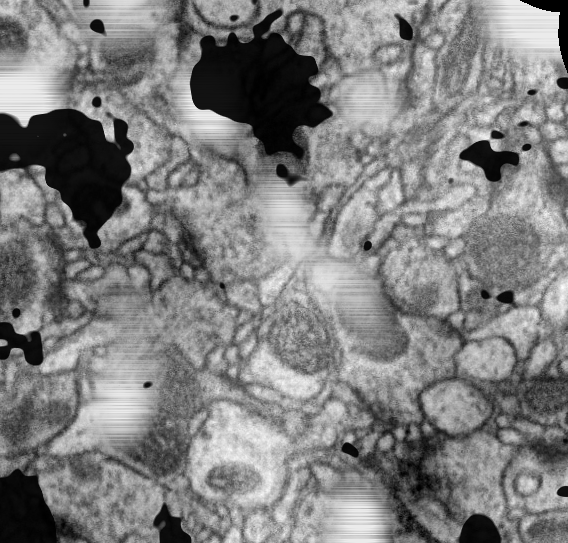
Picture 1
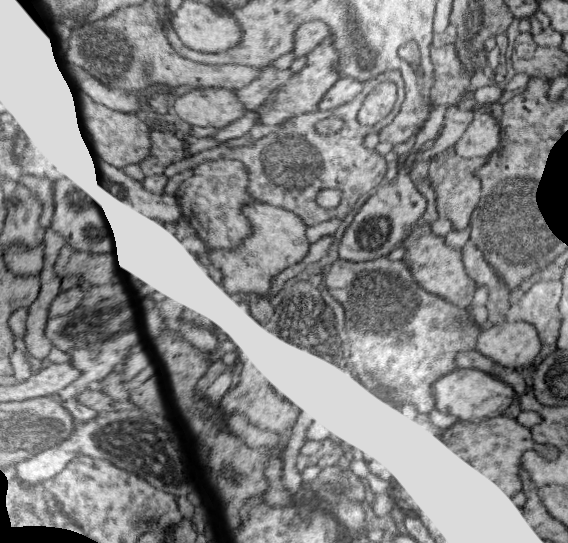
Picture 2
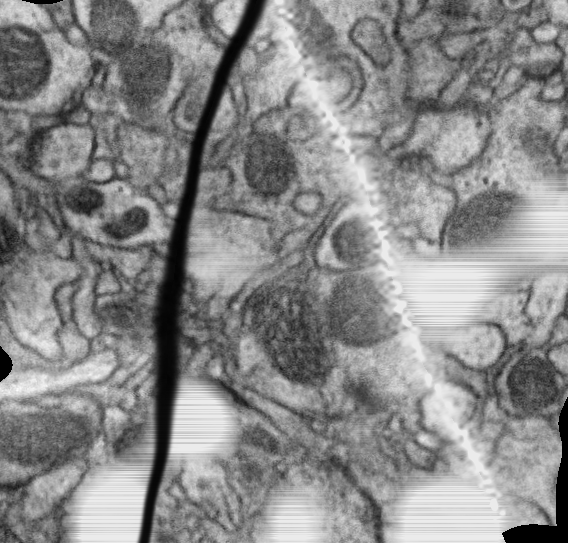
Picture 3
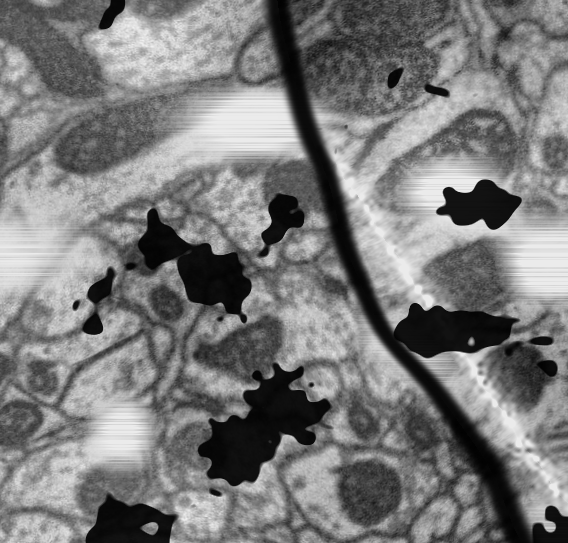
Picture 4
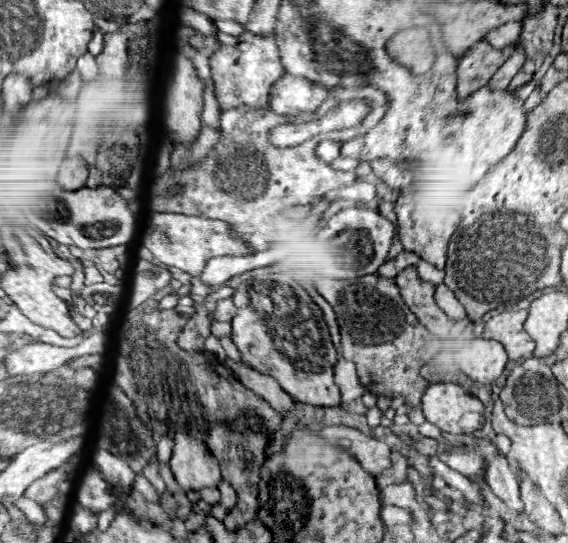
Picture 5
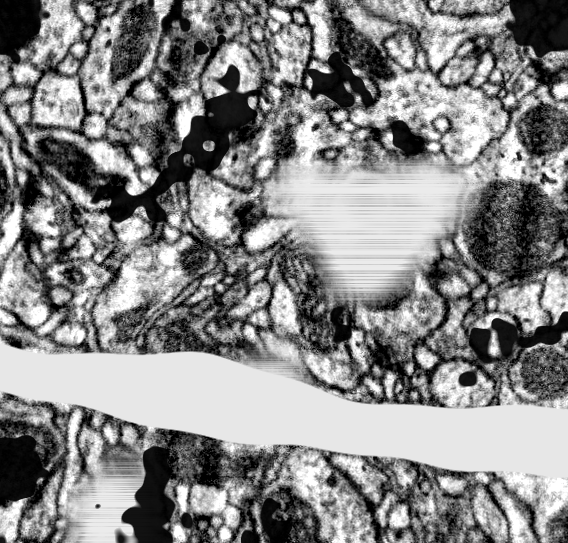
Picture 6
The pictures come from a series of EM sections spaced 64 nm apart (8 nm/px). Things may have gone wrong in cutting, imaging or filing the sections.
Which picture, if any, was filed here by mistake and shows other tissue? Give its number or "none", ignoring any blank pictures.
4

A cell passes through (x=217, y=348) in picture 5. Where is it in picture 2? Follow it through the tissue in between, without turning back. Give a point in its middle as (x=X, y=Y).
(x=217, y=391)

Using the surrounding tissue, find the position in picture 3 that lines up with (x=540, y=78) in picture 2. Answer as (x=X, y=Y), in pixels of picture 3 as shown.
(x=532, y=76)

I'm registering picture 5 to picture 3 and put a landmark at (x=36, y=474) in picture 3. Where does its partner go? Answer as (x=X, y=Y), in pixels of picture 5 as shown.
(x=34, y=443)

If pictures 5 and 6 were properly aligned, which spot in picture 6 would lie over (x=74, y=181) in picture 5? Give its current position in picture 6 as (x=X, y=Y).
(x=93, y=133)

